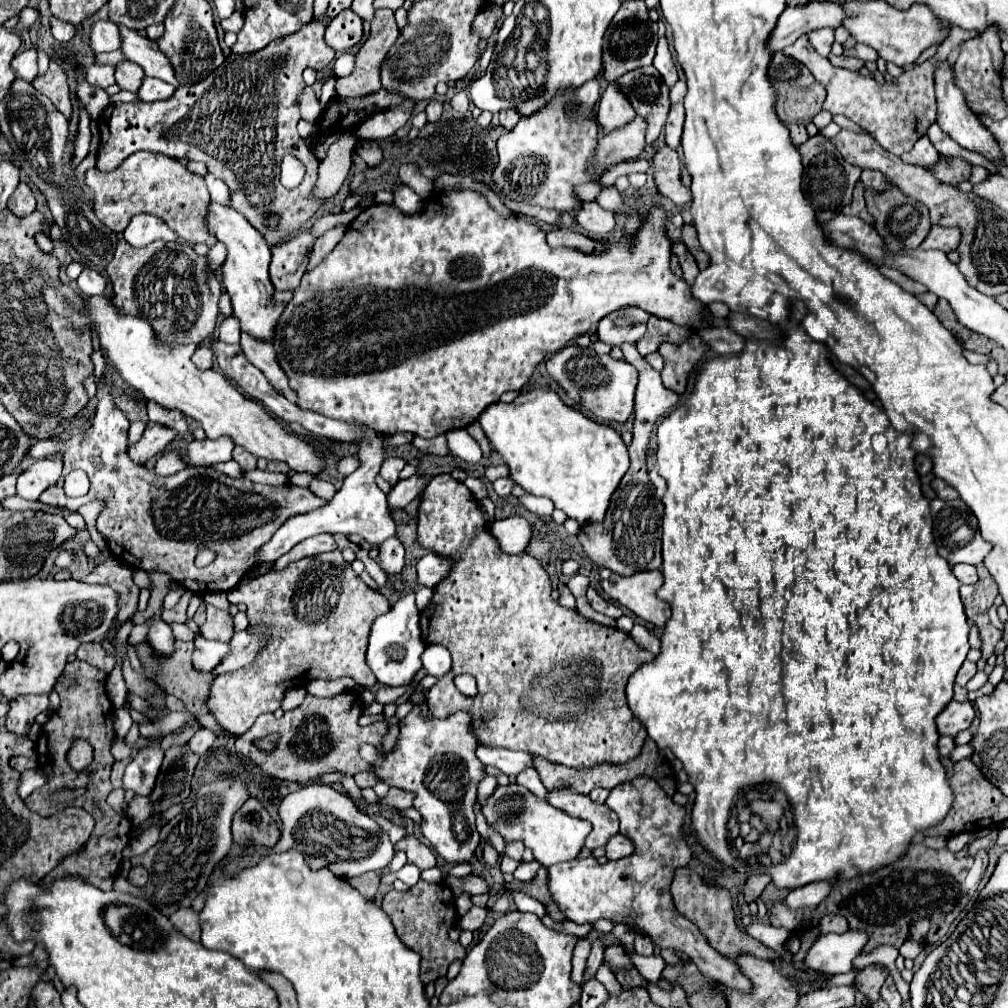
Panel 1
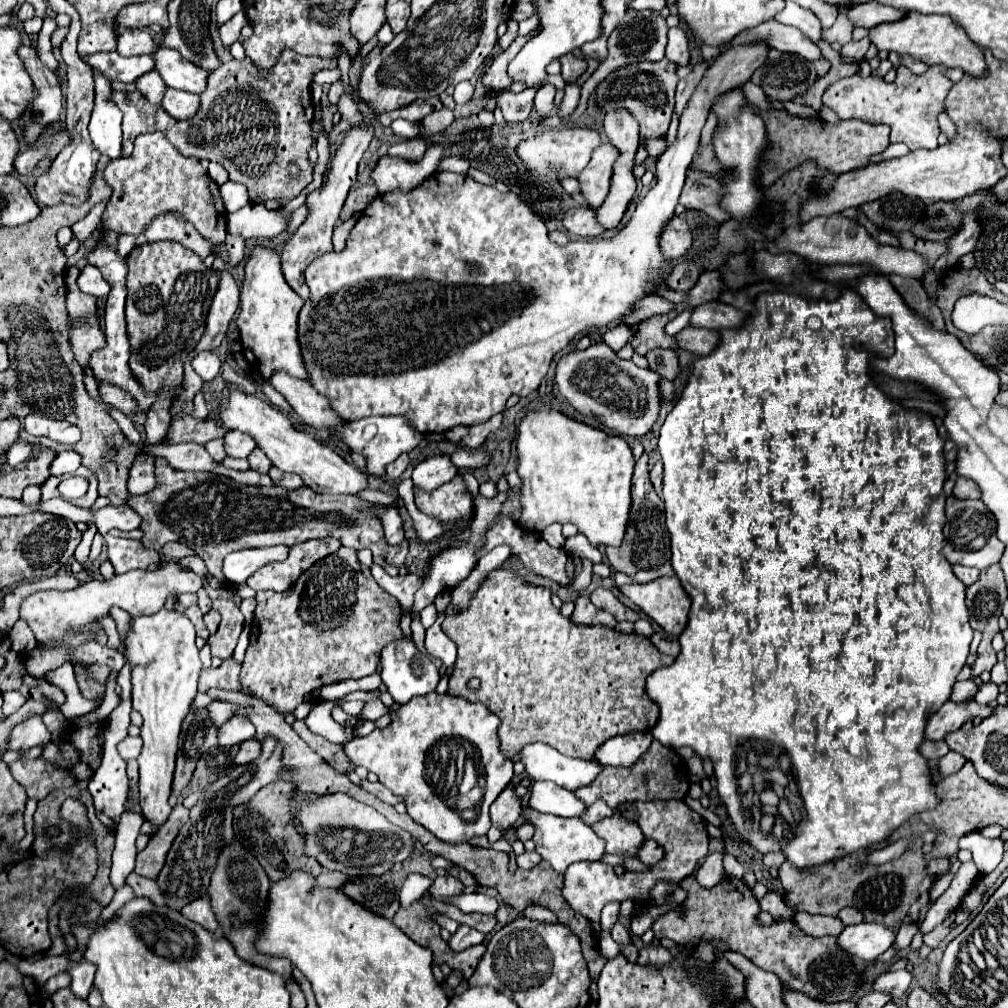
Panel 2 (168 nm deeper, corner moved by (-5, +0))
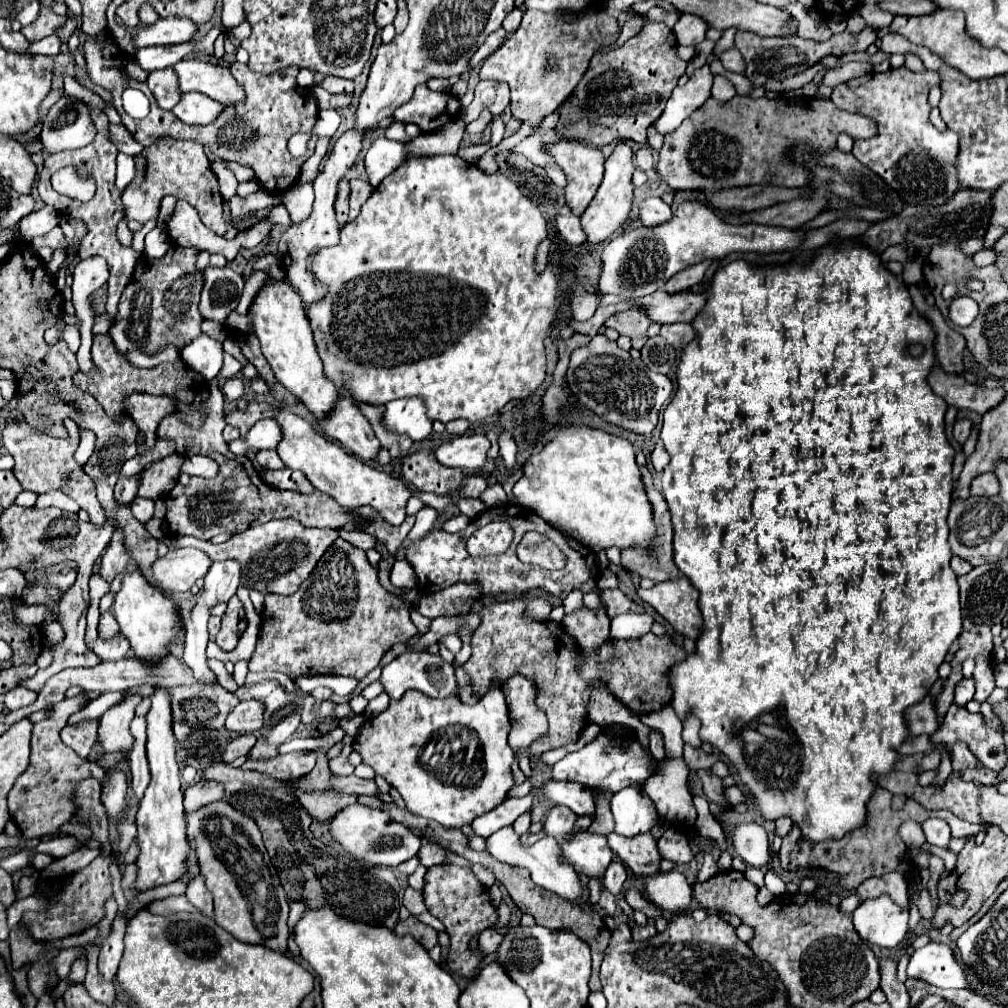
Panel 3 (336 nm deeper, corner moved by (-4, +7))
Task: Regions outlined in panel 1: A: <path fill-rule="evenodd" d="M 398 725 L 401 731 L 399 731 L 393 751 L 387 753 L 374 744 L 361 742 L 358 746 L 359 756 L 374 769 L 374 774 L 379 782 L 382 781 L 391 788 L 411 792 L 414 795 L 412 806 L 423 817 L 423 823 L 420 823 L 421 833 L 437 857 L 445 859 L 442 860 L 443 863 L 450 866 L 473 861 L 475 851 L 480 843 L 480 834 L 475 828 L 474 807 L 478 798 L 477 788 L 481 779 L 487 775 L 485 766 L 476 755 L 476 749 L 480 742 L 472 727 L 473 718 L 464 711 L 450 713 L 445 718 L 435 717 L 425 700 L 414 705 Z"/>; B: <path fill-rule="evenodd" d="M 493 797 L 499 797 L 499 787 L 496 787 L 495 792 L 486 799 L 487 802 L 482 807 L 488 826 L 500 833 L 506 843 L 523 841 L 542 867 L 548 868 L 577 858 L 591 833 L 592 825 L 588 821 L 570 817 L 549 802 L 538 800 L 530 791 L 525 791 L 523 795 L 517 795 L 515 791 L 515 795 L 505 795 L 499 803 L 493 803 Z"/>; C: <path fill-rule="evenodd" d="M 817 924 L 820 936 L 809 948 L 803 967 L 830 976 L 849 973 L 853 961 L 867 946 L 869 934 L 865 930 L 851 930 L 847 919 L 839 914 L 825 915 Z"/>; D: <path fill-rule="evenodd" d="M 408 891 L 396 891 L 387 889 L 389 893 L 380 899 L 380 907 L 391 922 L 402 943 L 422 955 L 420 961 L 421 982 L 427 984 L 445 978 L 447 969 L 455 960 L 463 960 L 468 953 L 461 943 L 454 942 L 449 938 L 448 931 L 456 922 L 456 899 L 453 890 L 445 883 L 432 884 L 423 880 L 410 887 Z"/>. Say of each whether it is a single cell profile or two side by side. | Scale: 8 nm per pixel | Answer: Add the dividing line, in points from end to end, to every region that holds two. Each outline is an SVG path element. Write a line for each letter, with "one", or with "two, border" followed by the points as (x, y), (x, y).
A: one
B: one
C: two, border (849, 927), (840, 933), (827, 932), (820, 935)
D: one

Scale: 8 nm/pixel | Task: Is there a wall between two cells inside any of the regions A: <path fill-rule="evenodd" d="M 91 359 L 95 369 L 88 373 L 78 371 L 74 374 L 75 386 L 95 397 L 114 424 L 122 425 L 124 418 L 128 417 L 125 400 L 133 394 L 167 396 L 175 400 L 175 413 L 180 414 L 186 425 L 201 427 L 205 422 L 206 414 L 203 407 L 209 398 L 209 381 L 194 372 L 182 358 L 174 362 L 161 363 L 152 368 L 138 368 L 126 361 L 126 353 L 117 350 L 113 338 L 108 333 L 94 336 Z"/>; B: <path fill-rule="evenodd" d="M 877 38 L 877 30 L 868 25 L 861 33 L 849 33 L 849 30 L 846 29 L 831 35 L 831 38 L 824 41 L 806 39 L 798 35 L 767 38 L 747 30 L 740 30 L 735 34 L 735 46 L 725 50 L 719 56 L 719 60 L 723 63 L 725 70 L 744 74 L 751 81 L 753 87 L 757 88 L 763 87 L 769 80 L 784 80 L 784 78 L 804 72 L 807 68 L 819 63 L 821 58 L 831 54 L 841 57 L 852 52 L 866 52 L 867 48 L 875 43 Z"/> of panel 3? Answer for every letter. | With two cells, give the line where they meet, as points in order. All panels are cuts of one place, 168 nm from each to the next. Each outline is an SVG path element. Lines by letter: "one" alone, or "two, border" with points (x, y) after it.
A: one
B: two, border (735, 45), (741, 54), (744, 73)

